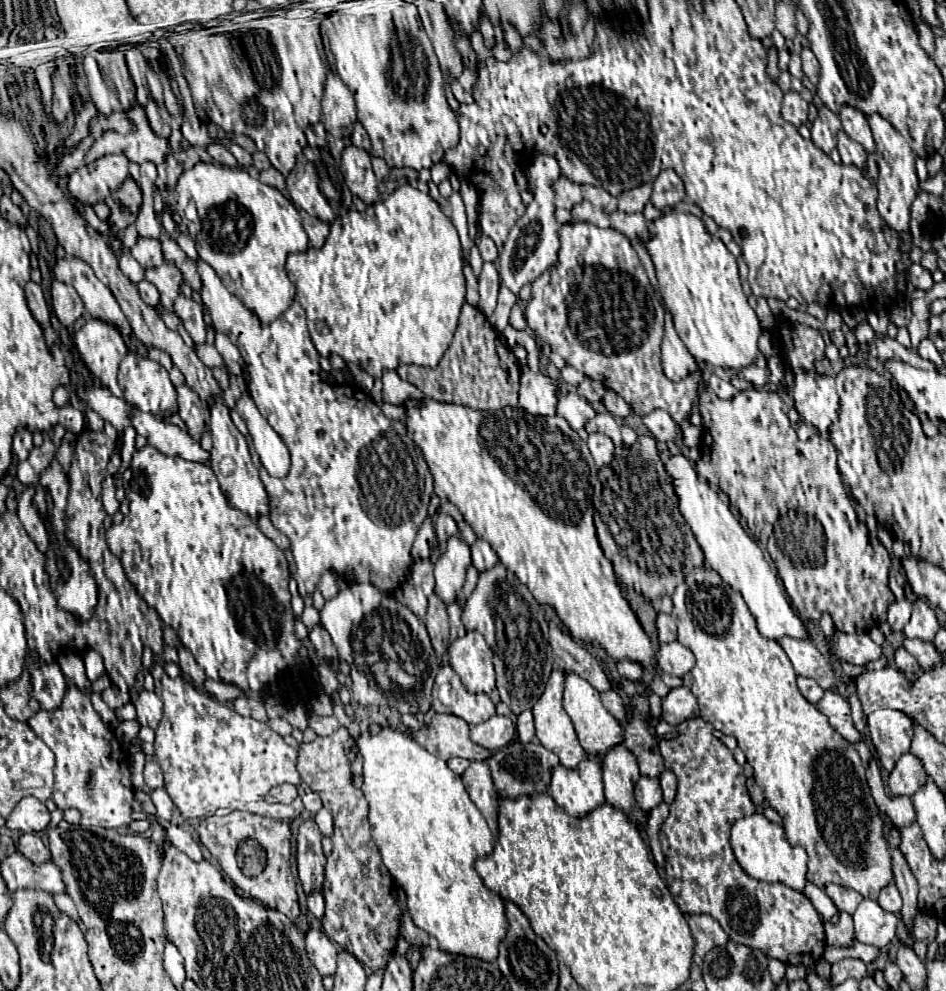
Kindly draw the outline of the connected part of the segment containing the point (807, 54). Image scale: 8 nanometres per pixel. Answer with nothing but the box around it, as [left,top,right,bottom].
[801,47,819,85]

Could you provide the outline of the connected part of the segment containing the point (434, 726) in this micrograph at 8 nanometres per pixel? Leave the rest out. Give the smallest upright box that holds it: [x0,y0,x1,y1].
[409,713,493,761]

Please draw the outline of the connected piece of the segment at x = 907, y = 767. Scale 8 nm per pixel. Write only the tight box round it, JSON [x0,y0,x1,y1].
[889,753,927,795]

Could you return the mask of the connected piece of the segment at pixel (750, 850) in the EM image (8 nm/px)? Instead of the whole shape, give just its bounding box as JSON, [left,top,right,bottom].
[731,813,807,891]

